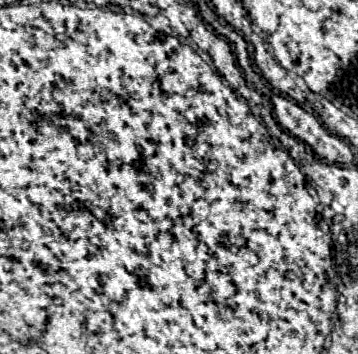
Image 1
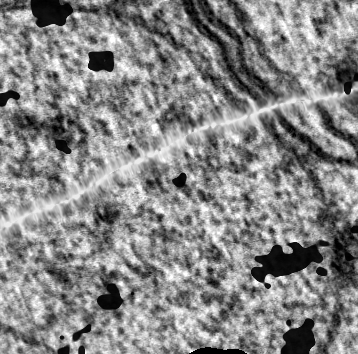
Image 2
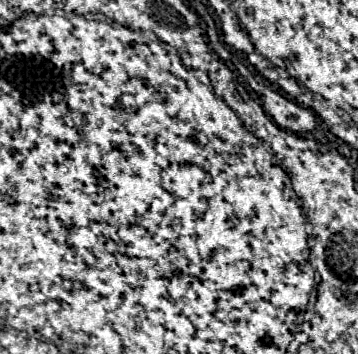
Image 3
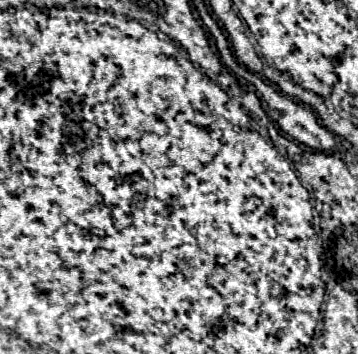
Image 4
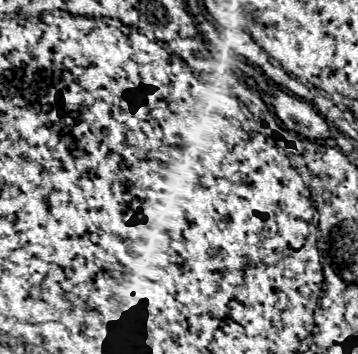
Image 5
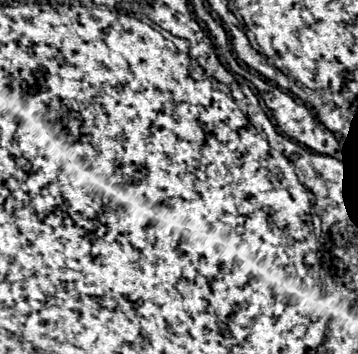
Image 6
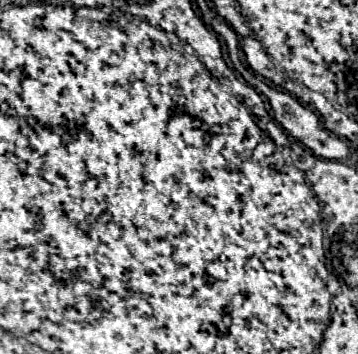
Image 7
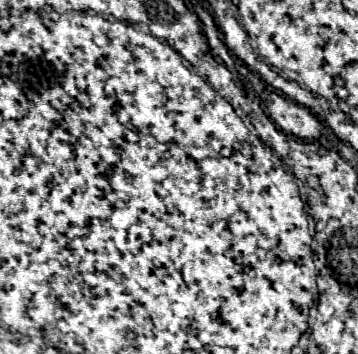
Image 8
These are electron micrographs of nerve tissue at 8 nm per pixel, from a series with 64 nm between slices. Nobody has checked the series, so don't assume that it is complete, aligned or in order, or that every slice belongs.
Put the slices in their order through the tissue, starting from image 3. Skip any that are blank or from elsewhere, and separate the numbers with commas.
3, 8, 5, 4, 6, 7, 2, 1

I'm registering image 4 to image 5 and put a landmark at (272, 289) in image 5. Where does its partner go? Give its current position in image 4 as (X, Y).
(270, 294)

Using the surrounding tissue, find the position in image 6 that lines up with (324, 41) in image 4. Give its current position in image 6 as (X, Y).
(319, 38)

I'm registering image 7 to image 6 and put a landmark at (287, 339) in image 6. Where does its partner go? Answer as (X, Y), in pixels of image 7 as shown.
(282, 336)

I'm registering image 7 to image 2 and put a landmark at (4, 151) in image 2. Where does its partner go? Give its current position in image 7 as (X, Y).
(9, 149)

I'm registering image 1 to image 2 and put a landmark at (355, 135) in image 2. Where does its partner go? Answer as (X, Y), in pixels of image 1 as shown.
(350, 137)

